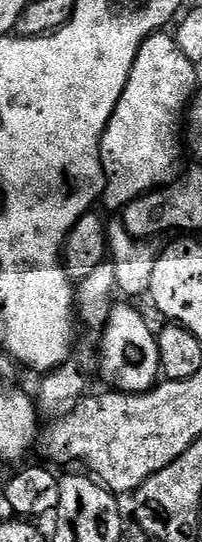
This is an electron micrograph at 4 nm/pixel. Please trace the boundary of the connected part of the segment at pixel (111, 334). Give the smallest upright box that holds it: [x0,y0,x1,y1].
[99,303,161,393]

